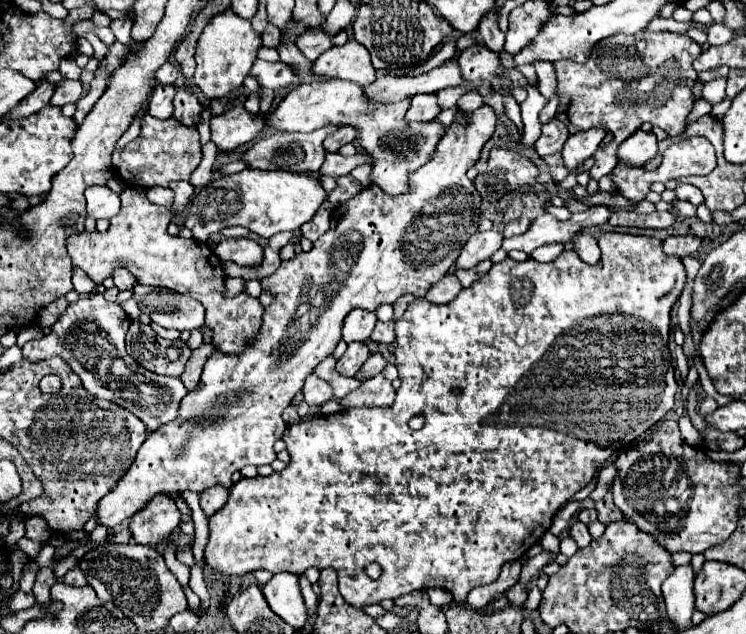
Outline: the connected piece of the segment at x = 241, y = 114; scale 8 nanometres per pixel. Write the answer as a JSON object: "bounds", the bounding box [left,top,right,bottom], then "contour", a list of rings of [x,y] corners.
{"bounds":[210,104,264,152],"contour":[[[238,104],[230,106],[220,116],[212,116],[210,130],[212,142],[218,146],[218,150],[230,152],[254,140],[264,130],[264,122],[260,114],[250,114],[242,104]]]}

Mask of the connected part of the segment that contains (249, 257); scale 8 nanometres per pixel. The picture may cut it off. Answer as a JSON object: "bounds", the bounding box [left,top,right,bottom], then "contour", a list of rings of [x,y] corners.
{"bounds":[214,238,263,267],"contour":[[[228,238],[214,248],[214,254],[218,254],[222,262],[232,260],[240,266],[251,267],[262,261],[263,248],[252,238]]]}

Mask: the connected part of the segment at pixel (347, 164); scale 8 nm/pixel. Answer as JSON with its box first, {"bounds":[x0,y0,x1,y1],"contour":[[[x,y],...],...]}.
{"bounds":[320,152,372,178],"contour":[[[326,152],[326,160],[324,160],[322,168],[320,168],[320,174],[330,174],[330,176],[338,178],[338,176],[350,174],[362,162],[370,164],[372,158],[368,154],[362,154],[362,152],[358,152],[354,156],[342,156],[342,154],[330,154],[330,152]]]}

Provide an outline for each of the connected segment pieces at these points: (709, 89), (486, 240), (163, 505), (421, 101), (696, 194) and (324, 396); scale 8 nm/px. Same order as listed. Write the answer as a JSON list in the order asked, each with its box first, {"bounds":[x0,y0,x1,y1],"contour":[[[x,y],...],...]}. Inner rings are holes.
[{"bounds":[702,76,726,104],"contour":[[[720,76],[716,80],[710,80],[702,86],[702,98],[706,98],[710,104],[718,104],[726,98],[724,88],[726,88],[726,78],[724,76]]]},{"bounds":[456,230,502,268],"contour":[[[488,230],[488,232],[476,232],[468,238],[468,242],[464,244],[456,266],[458,268],[472,268],[482,260],[490,260],[490,256],[502,246],[502,234],[496,230]]]},{"bounds":[130,496,180,544],"contour":[[[154,496],[144,510],[130,520],[130,532],[138,544],[152,544],[152,538],[164,540],[180,524],[180,510],[172,496]]]},{"bounds":[406,94,440,120],"contour":[[[418,94],[412,98],[412,106],[406,114],[406,120],[434,120],[440,114],[440,106],[436,102],[436,94]]]},{"bounds":[676,184,704,206],"contour":[[[680,184],[680,186],[676,188],[676,196],[678,196],[678,200],[688,200],[688,202],[692,202],[692,204],[696,204],[696,206],[704,202],[702,192],[700,192],[696,186],[690,186],[690,184]]]},{"bounds":[302,374,332,408],"contour":[[[310,374],[306,378],[306,384],[302,388],[304,400],[310,408],[320,408],[322,404],[326,404],[328,400],[332,400],[332,390],[326,382],[322,382],[322,378],[318,378],[316,374]]]}]

